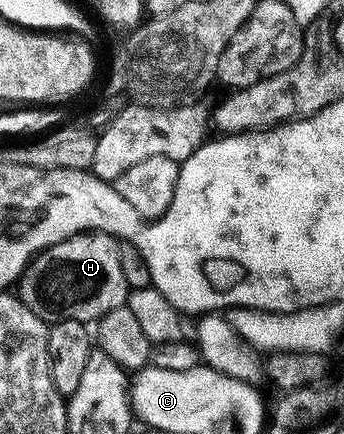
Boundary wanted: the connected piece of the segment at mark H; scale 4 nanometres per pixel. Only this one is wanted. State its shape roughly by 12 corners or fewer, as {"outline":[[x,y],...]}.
{"outline":[[77,233],[34,254],[16,295],[41,321],[125,305],[118,241]]}

